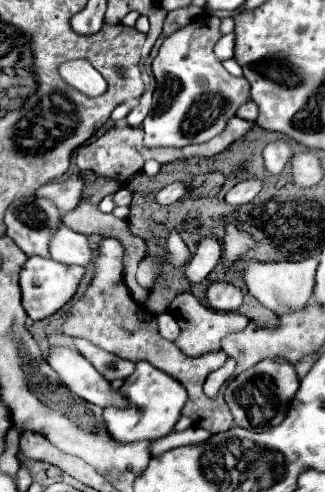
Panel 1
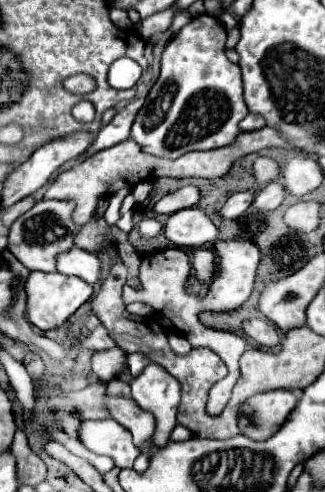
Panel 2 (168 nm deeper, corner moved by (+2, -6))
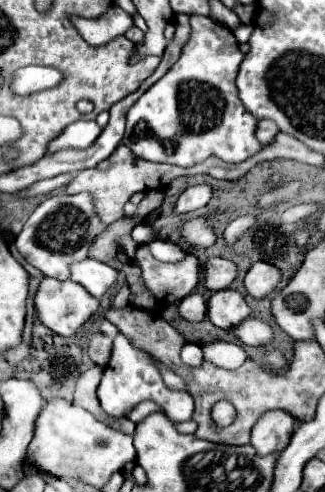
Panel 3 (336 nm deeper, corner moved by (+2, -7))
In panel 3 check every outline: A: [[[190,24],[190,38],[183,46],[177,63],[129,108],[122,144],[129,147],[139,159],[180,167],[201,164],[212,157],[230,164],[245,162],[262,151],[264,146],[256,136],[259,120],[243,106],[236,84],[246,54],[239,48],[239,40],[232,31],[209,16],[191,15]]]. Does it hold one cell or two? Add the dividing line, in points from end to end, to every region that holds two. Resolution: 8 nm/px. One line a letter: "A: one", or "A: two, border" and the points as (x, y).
A: one

